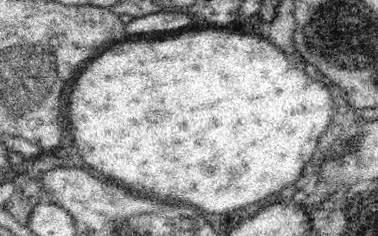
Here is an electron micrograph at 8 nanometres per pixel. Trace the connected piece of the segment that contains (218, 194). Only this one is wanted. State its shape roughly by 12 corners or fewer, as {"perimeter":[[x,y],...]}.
{"perimeter":[[264,34],[114,43],[90,167],[208,213],[300,179],[338,105]]}

